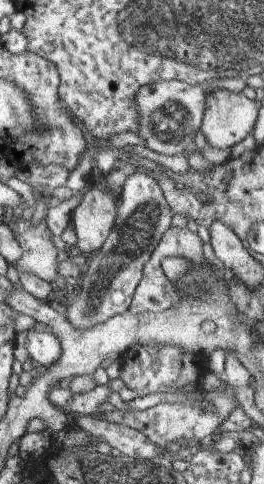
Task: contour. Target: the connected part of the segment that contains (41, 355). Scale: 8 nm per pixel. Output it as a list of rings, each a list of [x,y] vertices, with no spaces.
[[[28,330],[26,348],[31,359],[38,361],[47,369],[50,365],[61,360],[60,341],[50,330]]]

